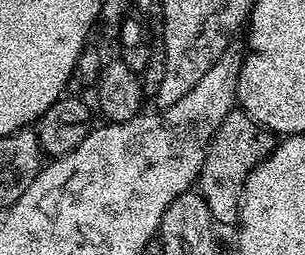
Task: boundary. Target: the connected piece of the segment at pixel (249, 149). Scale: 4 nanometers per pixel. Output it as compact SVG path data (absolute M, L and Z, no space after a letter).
M234 110L219 122L219 130L209 143L207 154L203 158L203 166L199 177L199 191L207 202L207 210L211 214L214 225L238 223L241 214L241 195L245 189L245 180L273 152L275 147L274 133L257 124L247 113Z

